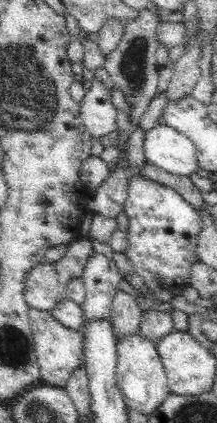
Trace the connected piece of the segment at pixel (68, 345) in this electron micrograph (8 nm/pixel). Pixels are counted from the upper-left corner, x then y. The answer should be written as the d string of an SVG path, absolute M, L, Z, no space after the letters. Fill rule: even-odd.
M29 309L28 318L30 319L30 328L34 337L36 360L40 367L40 384L64 389L71 374L84 363L83 334L81 331L78 332L63 327L47 311Z

